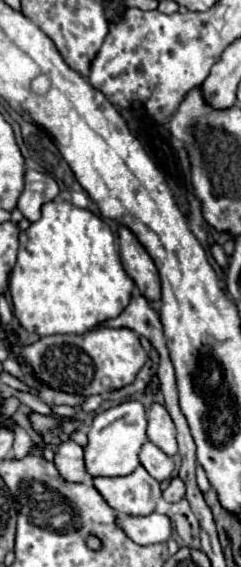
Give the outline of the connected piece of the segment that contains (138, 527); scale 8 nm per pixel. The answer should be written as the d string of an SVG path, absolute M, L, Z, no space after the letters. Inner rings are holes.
M152 512L150 516L116 516L116 524L134 540L136 544L156 544L170 538L172 526L168 516Z

